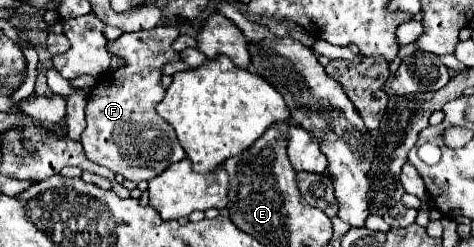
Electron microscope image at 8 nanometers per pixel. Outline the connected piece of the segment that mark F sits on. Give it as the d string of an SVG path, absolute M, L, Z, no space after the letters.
M158 25L150 31L124 33L116 41L110 41L106 47L110 55L120 57L120 67L102 73L88 97L88 125L80 139L86 157L134 183L150 181L186 157L172 125L156 113L156 103L164 99L164 87L160 83L162 67L180 59L180 53L172 49L178 35L178 25Z

